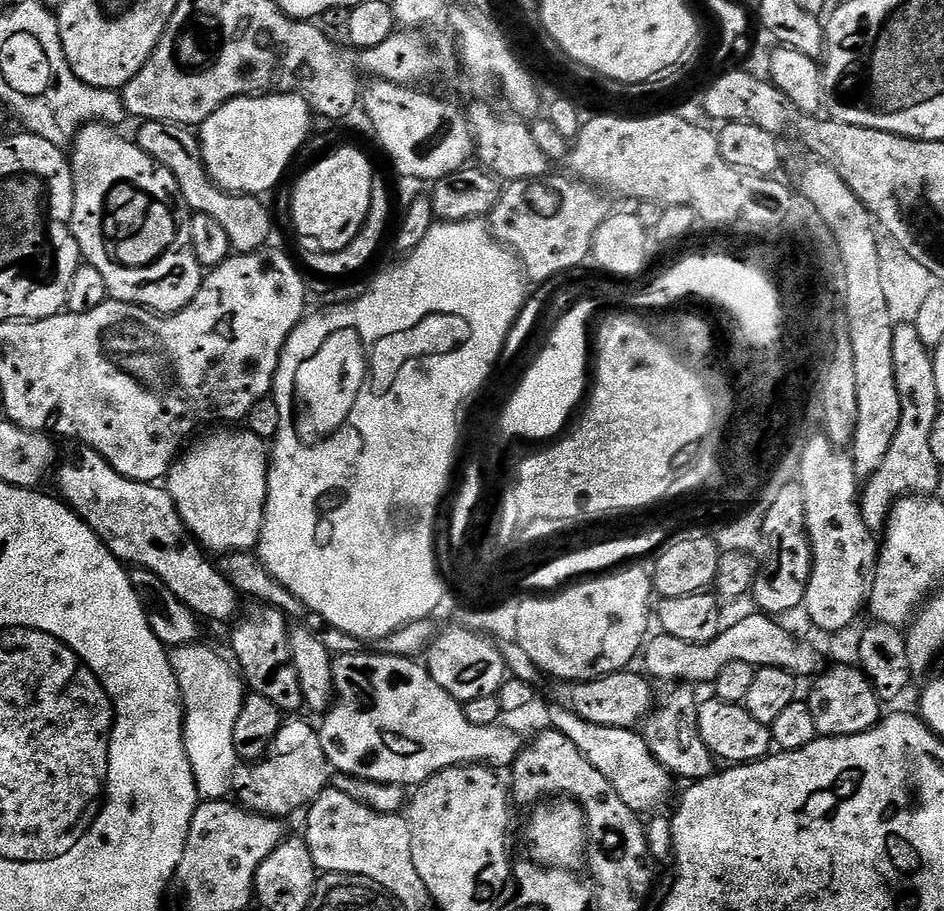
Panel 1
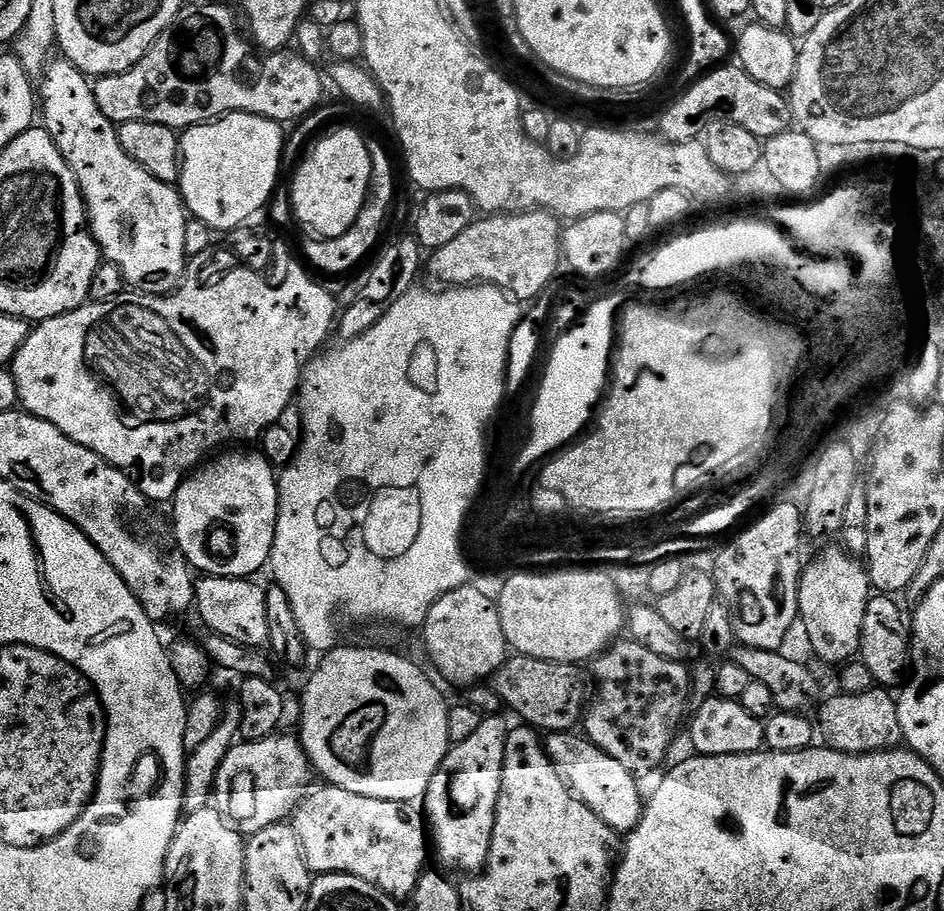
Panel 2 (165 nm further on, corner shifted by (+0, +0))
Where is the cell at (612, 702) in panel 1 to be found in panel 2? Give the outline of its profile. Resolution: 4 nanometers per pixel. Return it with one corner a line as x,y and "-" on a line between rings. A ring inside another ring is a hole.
512,654
496,672
494,687
500,695
501,705
505,709
513,708
525,725
548,734
572,732
575,724
577,727
583,721
590,700
590,680
580,670
575,664

